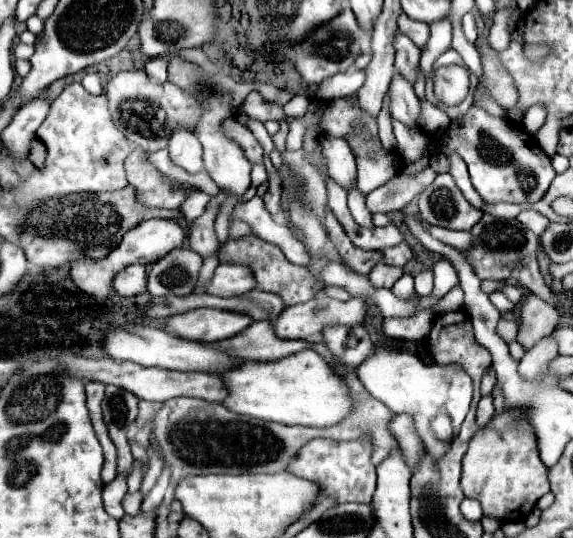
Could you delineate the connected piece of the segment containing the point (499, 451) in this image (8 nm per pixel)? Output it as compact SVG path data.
M503 410L485 430L479 430L463 456L461 488L467 498L475 498L483 506L483 514L499 520L525 520L537 500L549 492L547 468L539 460L535 434L531 424L513 410Z

